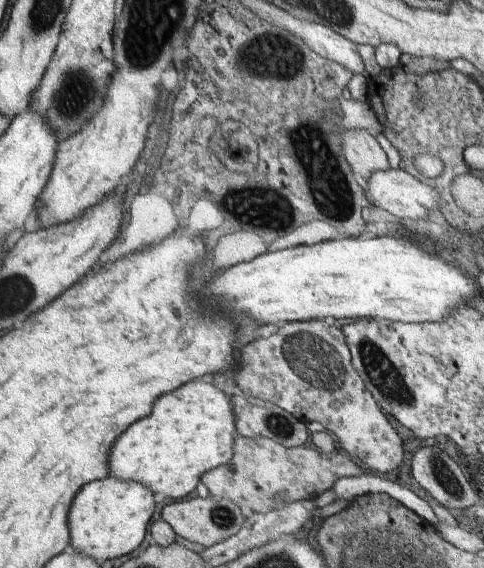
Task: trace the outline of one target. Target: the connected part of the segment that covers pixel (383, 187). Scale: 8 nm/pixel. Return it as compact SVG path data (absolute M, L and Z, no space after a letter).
M400 168L373 172L366 182L364 194L375 207L390 212L392 216L397 216L402 221L414 224L428 221L429 212L439 209L441 198L440 194L434 188L430 188L426 182L421 182Z

